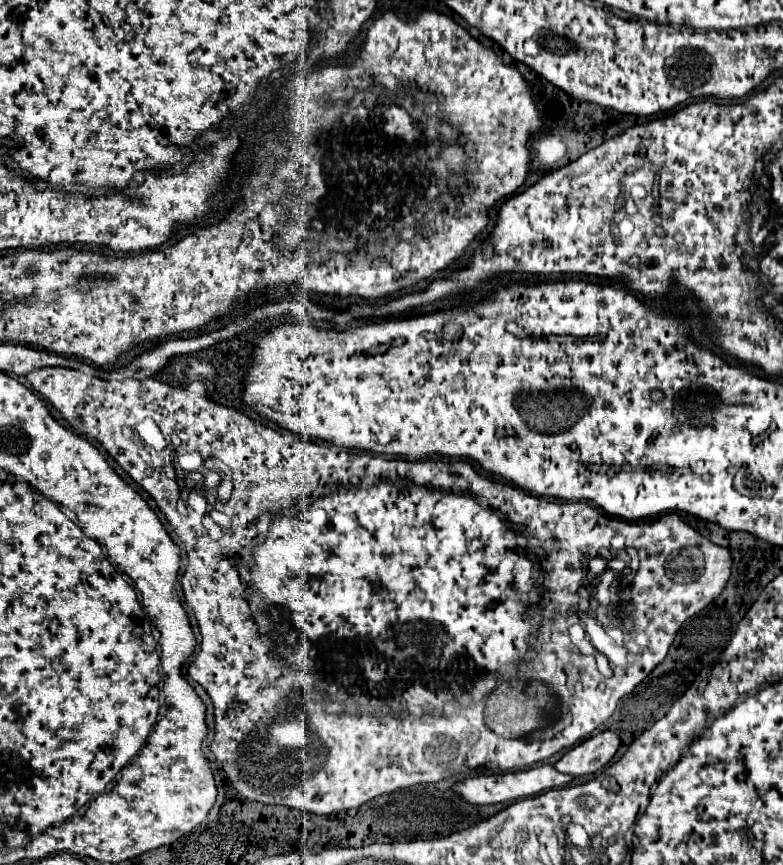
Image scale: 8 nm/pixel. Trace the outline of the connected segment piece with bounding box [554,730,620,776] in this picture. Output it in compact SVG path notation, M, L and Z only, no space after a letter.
M606 730L574 746L554 764L554 768L572 776L596 774L614 758L618 748L620 748L618 734L612 730Z

